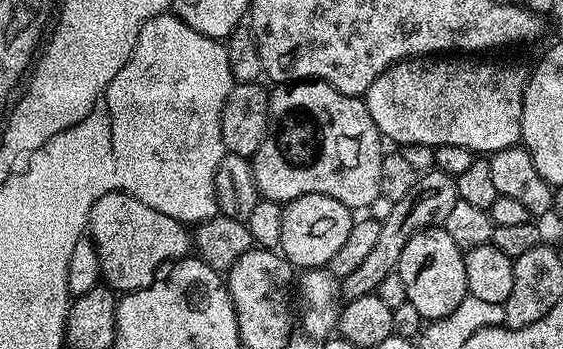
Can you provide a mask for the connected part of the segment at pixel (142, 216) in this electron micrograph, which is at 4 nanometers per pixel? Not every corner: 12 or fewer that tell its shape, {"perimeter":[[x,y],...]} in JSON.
{"perimeter":[[118,189],[89,241],[116,292],[188,257],[192,231]]}

